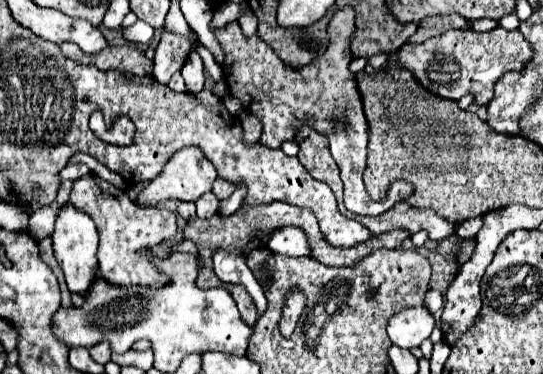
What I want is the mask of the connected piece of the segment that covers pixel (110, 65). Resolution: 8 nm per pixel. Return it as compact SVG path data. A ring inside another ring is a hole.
M62 43L60 49L72 61L76 61L80 65L94 63L102 71L114 69L114 71L122 71L122 73L134 73L134 75L144 75L150 71L150 61L142 55L142 51L136 45L130 45L130 43L120 45L120 47L110 45L96 55L84 55L80 49L76 49L74 43Z

